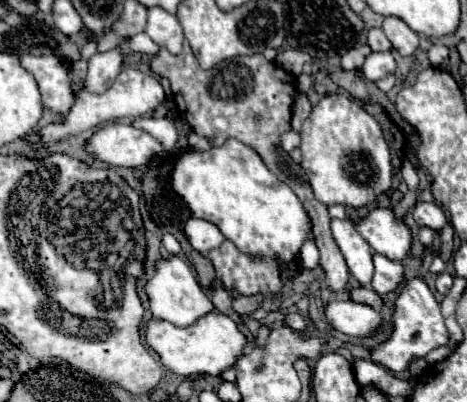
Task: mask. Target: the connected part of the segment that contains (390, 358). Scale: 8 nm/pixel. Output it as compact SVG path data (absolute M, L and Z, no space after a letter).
M414 278L408 280L406 286L402 288L398 300L396 300L396 310L394 310L394 332L390 340L380 344L372 352L372 360L380 362L392 372L404 372L412 360L412 356L426 356L430 350L446 346L450 342L450 334L444 326L444 318L438 310L438 302L434 294L428 290L428 286Z

